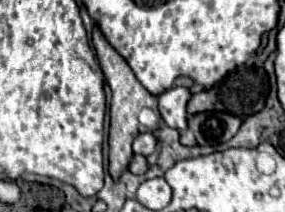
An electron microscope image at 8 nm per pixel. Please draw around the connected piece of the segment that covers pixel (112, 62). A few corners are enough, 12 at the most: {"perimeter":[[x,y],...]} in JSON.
{"perimeter":[[99,28],[93,44],[113,92],[109,108],[109,174],[117,182],[145,130],[137,116],[157,112],[129,64]]}

